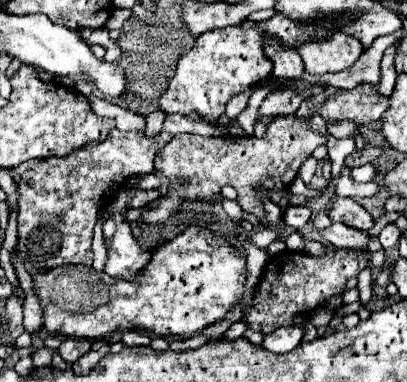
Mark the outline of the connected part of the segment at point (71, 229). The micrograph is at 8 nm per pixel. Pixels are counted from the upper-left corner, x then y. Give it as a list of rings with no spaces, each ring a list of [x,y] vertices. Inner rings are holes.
[[[168,116],[164,120],[162,132],[156,138],[148,138],[140,132],[120,132],[116,128],[112,128],[112,132],[108,132],[106,140],[102,142],[94,142],[88,144],[84,148],[80,148],[78,152],[72,152],[64,158],[44,158],[40,164],[36,164],[32,170],[24,172],[20,176],[18,182],[18,246],[16,246],[16,254],[28,262],[30,266],[34,266],[40,272],[52,270],[56,266],[64,266],[64,264],[84,264],[84,266],[92,266],[92,228],[98,220],[98,212],[102,212],[103,201],[112,200],[114,198],[114,190],[116,183],[123,185],[126,178],[130,178],[132,174],[150,174],[154,170],[154,156],[158,154],[158,150],[162,150],[174,134],[180,132],[192,132],[192,134],[200,134],[200,136],[224,136],[228,134],[228,126],[226,124],[210,124],[206,120],[192,120],[186,116]]]

